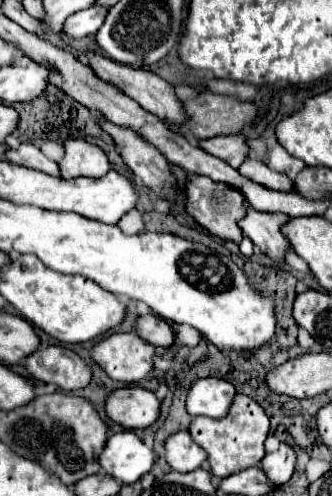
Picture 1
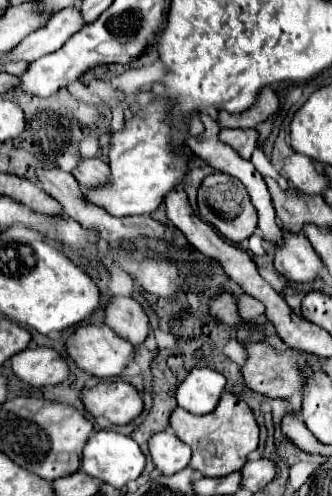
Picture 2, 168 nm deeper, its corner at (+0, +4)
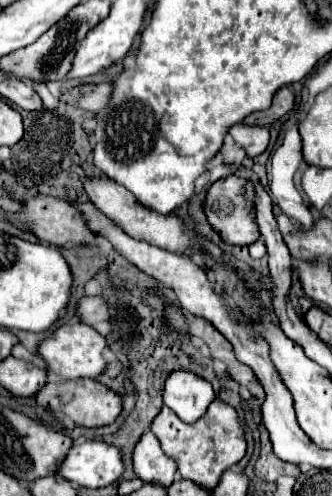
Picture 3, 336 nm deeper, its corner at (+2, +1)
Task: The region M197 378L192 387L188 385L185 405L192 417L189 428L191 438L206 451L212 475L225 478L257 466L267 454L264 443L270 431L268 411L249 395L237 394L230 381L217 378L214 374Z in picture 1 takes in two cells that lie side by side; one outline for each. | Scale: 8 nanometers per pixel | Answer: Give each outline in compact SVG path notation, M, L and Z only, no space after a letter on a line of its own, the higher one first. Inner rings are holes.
M216 375L200 377L192 385L188 385L185 405L191 417L203 416L212 419L226 417L236 397L236 388L230 381L217 378Z
M236 394L226 417L192 417L190 424L191 438L207 454L207 465L212 475L225 478L239 471L255 467L266 456L264 443L270 431L269 413L255 399L246 394Z

